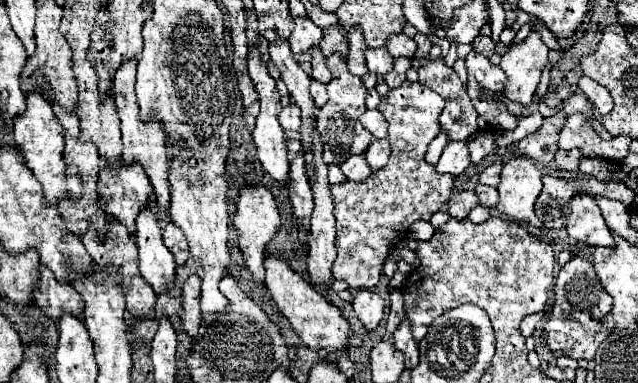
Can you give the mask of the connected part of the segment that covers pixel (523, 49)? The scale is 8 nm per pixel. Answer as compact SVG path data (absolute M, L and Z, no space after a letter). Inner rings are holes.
M531 31L529 37L511 47L503 59L501 69L507 73L507 87L505 97L513 103L521 103L523 107L529 107L533 103L541 71L547 65L547 45L541 41L541 35Z

